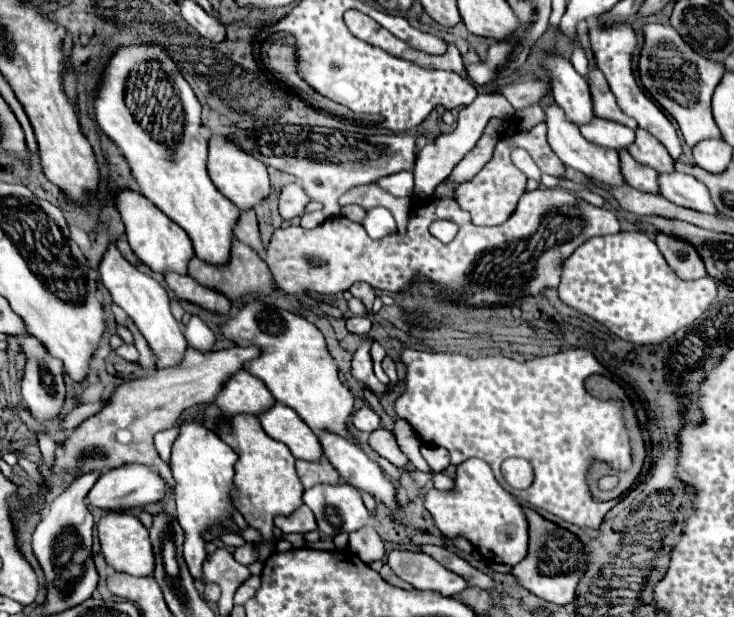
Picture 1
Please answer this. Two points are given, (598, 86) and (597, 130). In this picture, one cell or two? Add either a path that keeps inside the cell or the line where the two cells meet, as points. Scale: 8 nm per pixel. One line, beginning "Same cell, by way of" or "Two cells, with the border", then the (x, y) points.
Two cells, with the border (595, 117), (615, 121), (635, 132)

